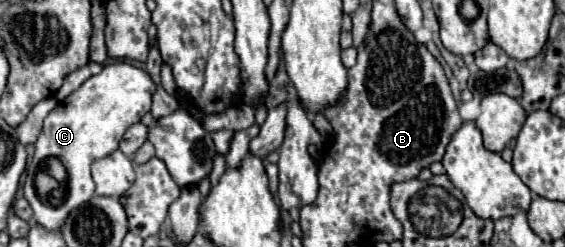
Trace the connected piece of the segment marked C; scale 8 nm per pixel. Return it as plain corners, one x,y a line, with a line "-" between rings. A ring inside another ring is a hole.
130,62
106,64
100,74
90,76
78,90
68,98
58,102
58,106
48,114
44,130
36,142
34,160
28,164
30,170
24,184
24,196
34,210
34,222
56,230
66,220
66,214
94,196
94,182
90,176
90,164
96,158
104,158
118,148
128,126
140,122
140,118
150,112
152,94
156,84
144,68
132,66
-
50,158
58,158
66,168
68,188
54,188
50,192
40,192
36,186
38,172
44,172

